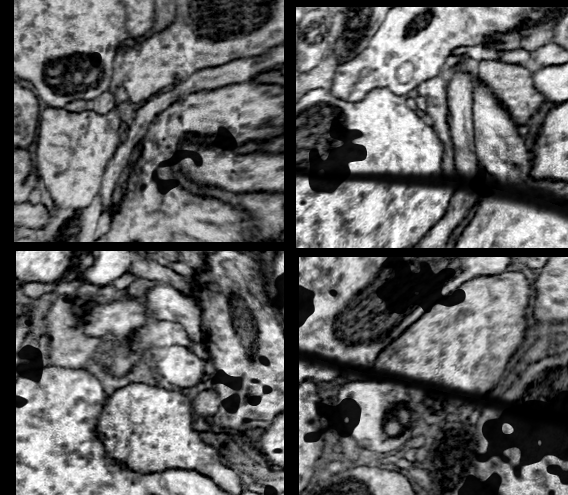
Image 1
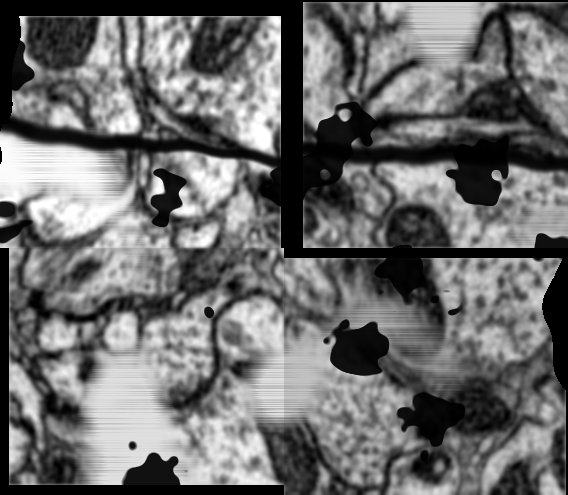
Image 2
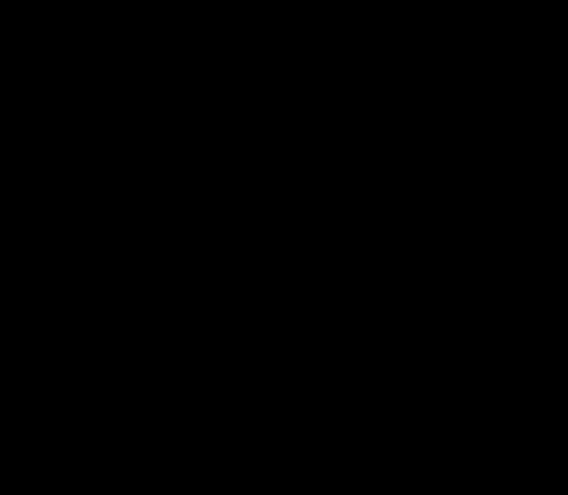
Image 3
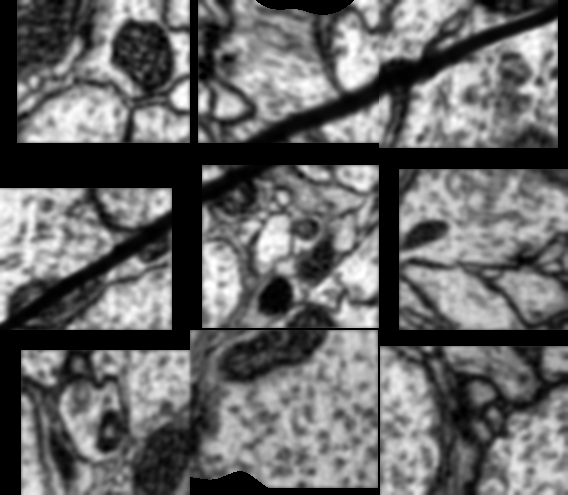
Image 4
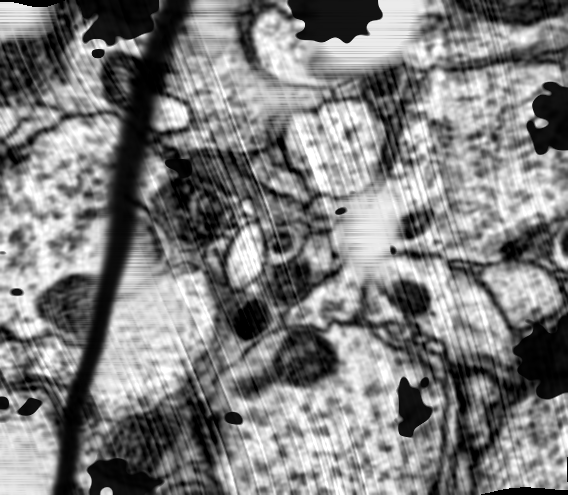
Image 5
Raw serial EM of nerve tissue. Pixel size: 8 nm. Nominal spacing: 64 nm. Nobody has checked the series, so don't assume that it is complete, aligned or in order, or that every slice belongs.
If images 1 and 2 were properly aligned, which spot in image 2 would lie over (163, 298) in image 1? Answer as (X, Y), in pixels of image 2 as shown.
(52, 348)

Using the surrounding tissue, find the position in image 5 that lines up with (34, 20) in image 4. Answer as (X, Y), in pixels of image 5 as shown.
(7, 50)

